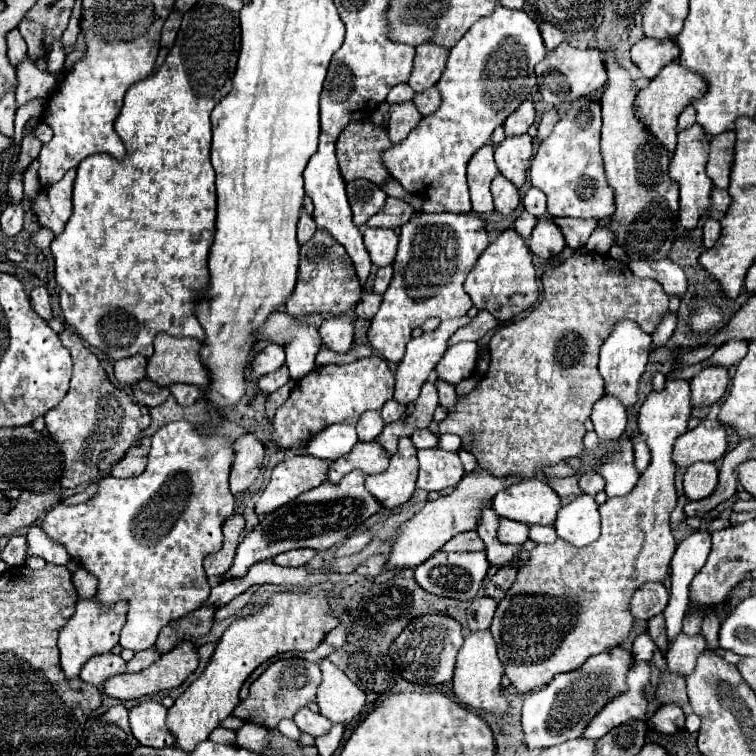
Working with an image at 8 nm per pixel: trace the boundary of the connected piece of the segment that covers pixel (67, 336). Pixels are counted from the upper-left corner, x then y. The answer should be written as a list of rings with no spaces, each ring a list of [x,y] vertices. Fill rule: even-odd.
[[[66,328],[60,334],[60,340],[72,354],[74,372],[68,394],[58,406],[48,410],[44,418],[50,436],[60,444],[66,458],[66,470],[60,484],[64,488],[76,488],[110,470],[132,446],[132,442],[150,426],[150,414],[148,408],[136,404],[130,394],[108,380],[106,370],[76,332]]]

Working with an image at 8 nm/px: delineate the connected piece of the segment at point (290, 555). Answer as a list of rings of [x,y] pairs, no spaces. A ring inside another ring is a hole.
[[[290,550],[290,552],[284,552],[280,556],[274,558],[274,562],[278,566],[304,566],[316,552],[314,550]]]

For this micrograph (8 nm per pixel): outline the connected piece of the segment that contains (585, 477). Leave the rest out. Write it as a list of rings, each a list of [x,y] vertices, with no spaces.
[[[586,472],[578,478],[578,484],[580,484],[580,490],[584,494],[592,494],[596,496],[600,490],[604,490],[604,478],[600,474],[594,474],[594,472]]]

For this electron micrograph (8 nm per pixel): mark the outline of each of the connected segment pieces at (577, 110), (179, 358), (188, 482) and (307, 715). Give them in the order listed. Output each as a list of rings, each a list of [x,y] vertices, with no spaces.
[[[578,98],[570,104],[566,114],[556,122],[552,134],[538,146],[536,156],[530,164],[530,182],[548,196],[548,214],[552,216],[574,216],[574,218],[606,218],[614,214],[612,188],[606,182],[602,156],[600,156],[600,104],[588,98]]]
[[[156,334],[154,354],[148,360],[146,376],[158,386],[182,382],[206,388],[210,384],[210,372],[200,360],[200,348],[202,342],[196,338]]]
[[[178,420],[162,426],[152,436],[146,470],[134,478],[106,476],[100,480],[98,494],[76,506],[56,504],[42,520],[42,530],[64,544],[72,560],[80,562],[98,578],[96,600],[110,606],[120,596],[128,600],[128,616],[120,634],[120,646],[134,652],[154,646],[162,626],[202,606],[210,596],[210,584],[202,568],[206,554],[222,548],[222,522],[234,510],[234,496],[228,488],[232,466],[232,440],[222,434],[200,434],[190,422]]]
[[[300,708],[300,710],[296,712],[296,716],[294,716],[294,722],[296,722],[296,726],[298,726],[302,732],[312,734],[314,738],[326,734],[326,732],[330,730],[330,726],[332,726],[332,722],[330,722],[328,718],[324,718],[324,716],[318,714],[318,712],[312,712],[312,710],[308,710],[308,708]]]

